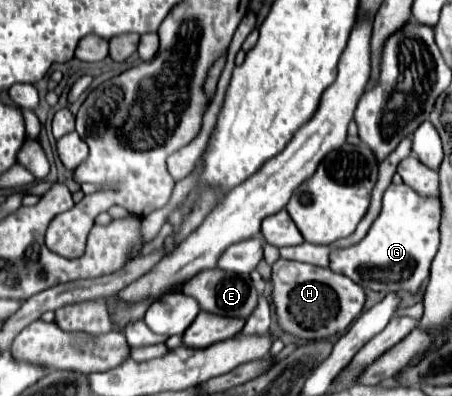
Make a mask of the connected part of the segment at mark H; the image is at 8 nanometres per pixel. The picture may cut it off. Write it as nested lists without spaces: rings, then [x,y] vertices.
[[[278,259],[272,265],[272,285],[272,301],[276,307],[278,325],[296,341],[316,341],[344,333],[362,313],[366,303],[364,289],[346,275],[334,273],[328,267],[298,261]]]

